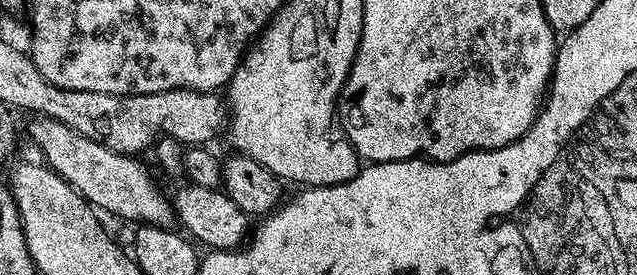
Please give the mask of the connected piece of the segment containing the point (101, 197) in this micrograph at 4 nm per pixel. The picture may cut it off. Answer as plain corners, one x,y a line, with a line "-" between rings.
36,115
31,119
28,135
40,149
41,158
76,188
91,206
147,226
167,227
173,224
176,217
173,202
164,195
139,158
108,150
54,118

